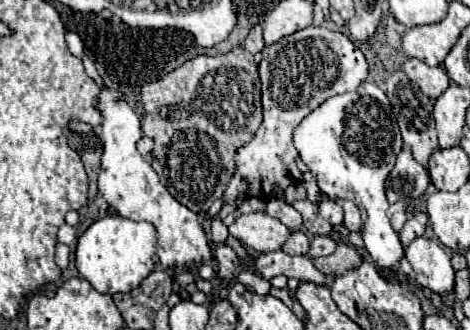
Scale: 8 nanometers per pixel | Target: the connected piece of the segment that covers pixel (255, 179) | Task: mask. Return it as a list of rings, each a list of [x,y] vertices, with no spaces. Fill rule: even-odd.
[[[309,26],[299,30],[277,44],[265,46],[261,54],[263,60],[259,62],[259,76],[263,122],[255,138],[237,148],[233,156],[235,172],[223,194],[225,204],[235,202],[239,196],[269,200],[275,192],[275,186],[285,190],[287,186],[301,182],[303,174],[295,164],[299,152],[291,140],[295,126],[299,126],[301,120],[327,98],[357,90],[369,72],[363,52],[339,30],[333,32],[325,26]]]

